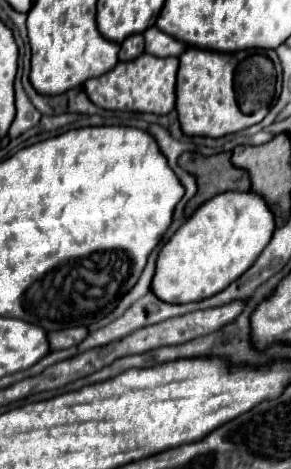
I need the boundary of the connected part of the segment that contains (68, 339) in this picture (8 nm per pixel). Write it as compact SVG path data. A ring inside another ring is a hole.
M66 328L66 330L58 330L58 332L48 332L50 350L62 350L62 348L80 344L86 338L86 334L88 334L86 328Z

